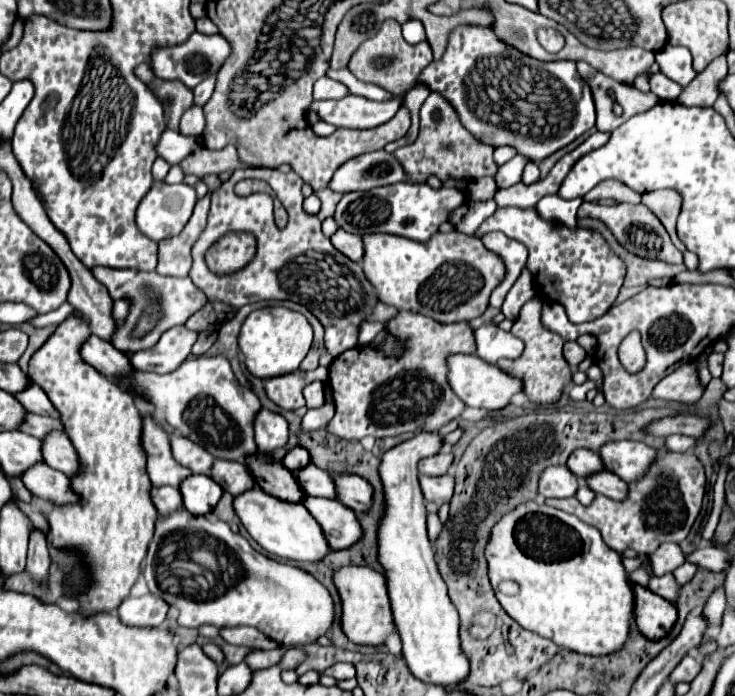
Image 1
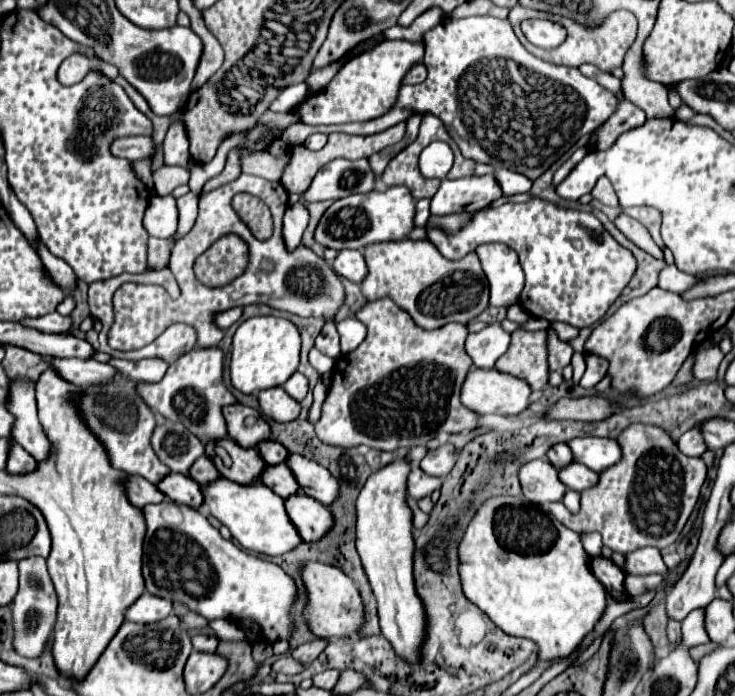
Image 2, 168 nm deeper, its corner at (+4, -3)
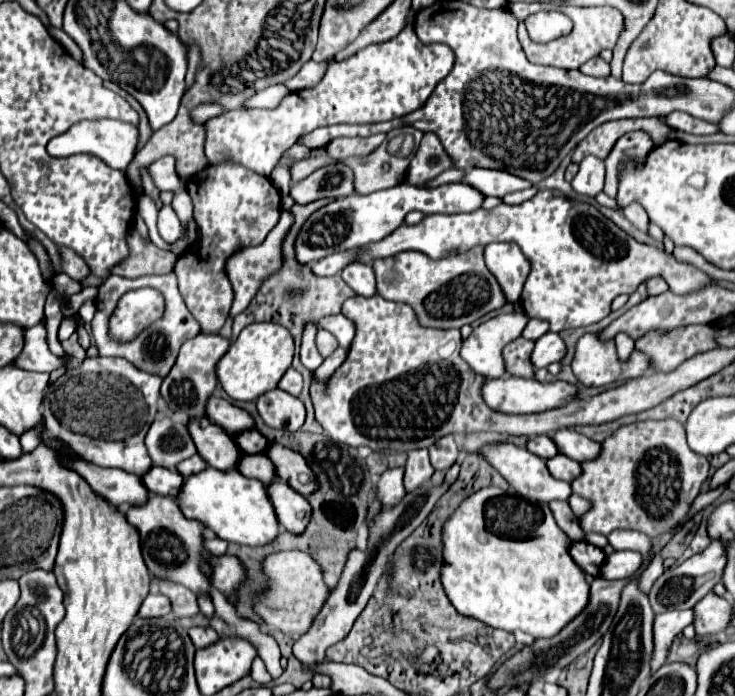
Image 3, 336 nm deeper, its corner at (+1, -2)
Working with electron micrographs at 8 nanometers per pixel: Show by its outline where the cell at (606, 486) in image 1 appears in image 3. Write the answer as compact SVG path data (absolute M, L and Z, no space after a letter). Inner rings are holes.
M557 454L555 458L549 458L547 460L547 468L559 480L571 482L571 480L575 480L579 476L579 462L571 460L571 458L563 456L563 454Z

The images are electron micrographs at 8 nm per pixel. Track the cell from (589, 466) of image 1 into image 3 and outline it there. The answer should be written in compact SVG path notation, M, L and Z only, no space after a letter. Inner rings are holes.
M535 436L535 438L529 438L527 440L527 450L543 460L549 460L557 454L557 448L553 444L553 440L549 436Z

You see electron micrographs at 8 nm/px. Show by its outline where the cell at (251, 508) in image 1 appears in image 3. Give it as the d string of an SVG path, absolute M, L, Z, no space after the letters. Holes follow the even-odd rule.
M207 466L203 472L185 478L177 494L177 504L185 518L201 522L205 528L213 530L217 538L227 542L263 546L275 540L275 534L279 534L279 522L267 498L267 488L259 480L245 478L235 470L221 472Z

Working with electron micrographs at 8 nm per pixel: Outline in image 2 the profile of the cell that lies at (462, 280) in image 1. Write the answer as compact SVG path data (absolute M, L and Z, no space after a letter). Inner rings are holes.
M404 239L400 243L376 243L376 245L364 247L364 257L368 265L368 275L360 283L360 289L366 295L366 299L368 301L384 299L384 297L392 299L398 307L410 313L410 317L424 329L436 329L452 321L468 323L488 307L488 281L476 253L468 253L464 259L450 261L428 239L418 239L418 241Z

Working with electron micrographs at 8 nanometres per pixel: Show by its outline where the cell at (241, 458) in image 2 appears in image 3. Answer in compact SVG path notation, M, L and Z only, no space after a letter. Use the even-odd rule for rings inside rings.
M191 418L187 422L187 430L193 438L197 454L217 470L235 468L243 452L235 446L233 438L215 426L209 418Z

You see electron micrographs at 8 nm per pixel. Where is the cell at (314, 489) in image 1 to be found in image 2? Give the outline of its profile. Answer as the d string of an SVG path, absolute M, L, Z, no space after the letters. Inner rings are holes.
M284 463L280 467L268 467L268 471L264 471L264 485L282 499L288 499L290 495L296 495L300 491L300 483Z

